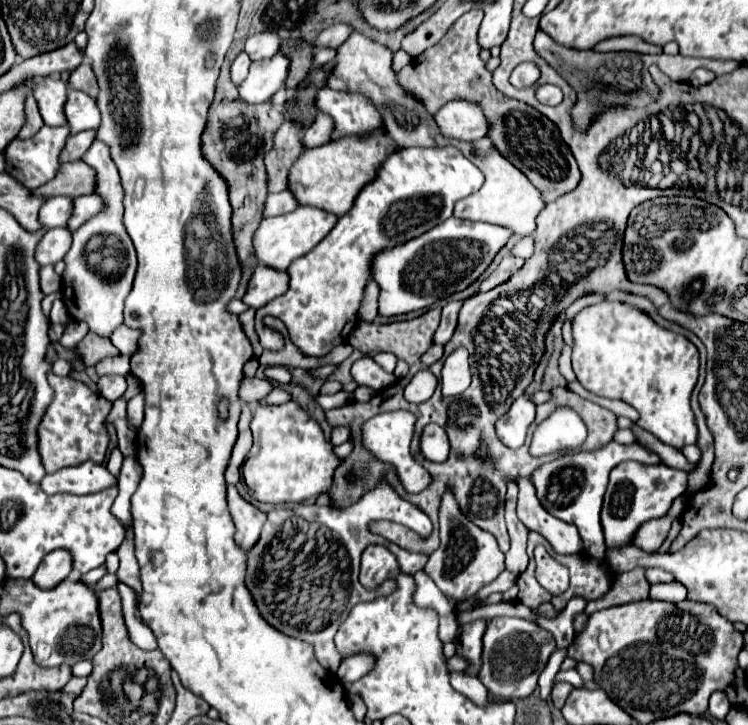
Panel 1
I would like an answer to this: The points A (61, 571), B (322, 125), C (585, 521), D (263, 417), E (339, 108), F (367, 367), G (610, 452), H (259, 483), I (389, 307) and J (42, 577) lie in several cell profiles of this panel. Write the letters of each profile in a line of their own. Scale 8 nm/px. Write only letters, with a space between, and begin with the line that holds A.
A J
B
C G
D H
E
F
I

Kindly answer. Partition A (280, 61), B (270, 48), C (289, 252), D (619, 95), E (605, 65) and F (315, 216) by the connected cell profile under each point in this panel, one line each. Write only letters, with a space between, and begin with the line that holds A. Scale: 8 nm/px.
A
B
C F
D E

